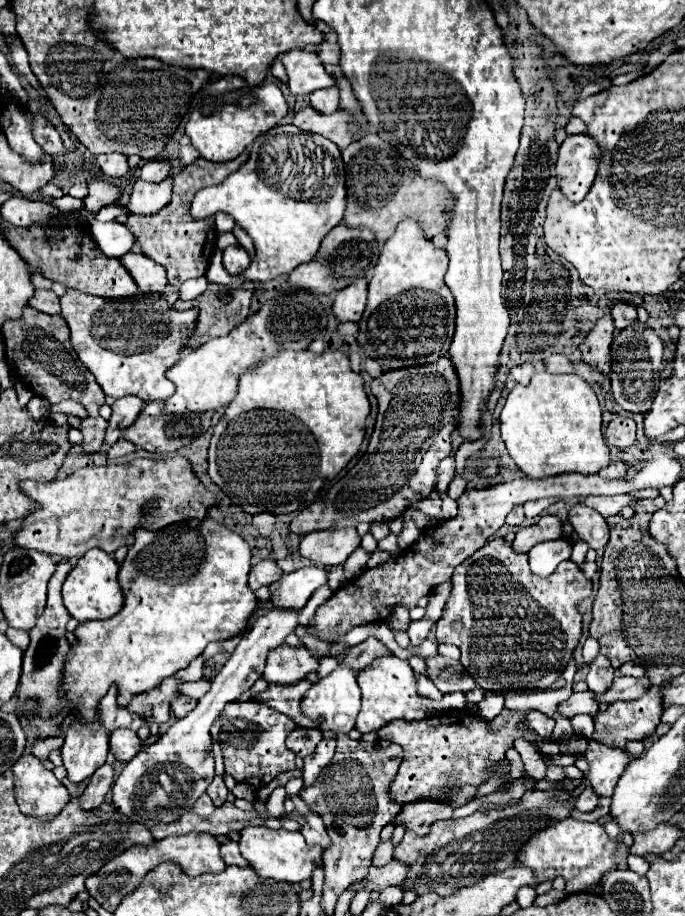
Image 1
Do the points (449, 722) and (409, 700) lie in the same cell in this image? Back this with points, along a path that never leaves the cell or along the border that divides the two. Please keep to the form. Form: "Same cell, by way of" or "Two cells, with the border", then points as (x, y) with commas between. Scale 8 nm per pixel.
Two cells, with the border (378, 730), (398, 719), (417, 721), (427, 719), (429, 716), (435, 716), (435, 714), (444, 715), (444, 713), (464, 710)

